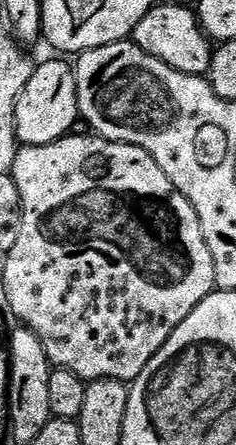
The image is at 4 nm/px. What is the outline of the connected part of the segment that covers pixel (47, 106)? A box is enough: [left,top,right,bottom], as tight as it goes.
[16,60,81,145]

